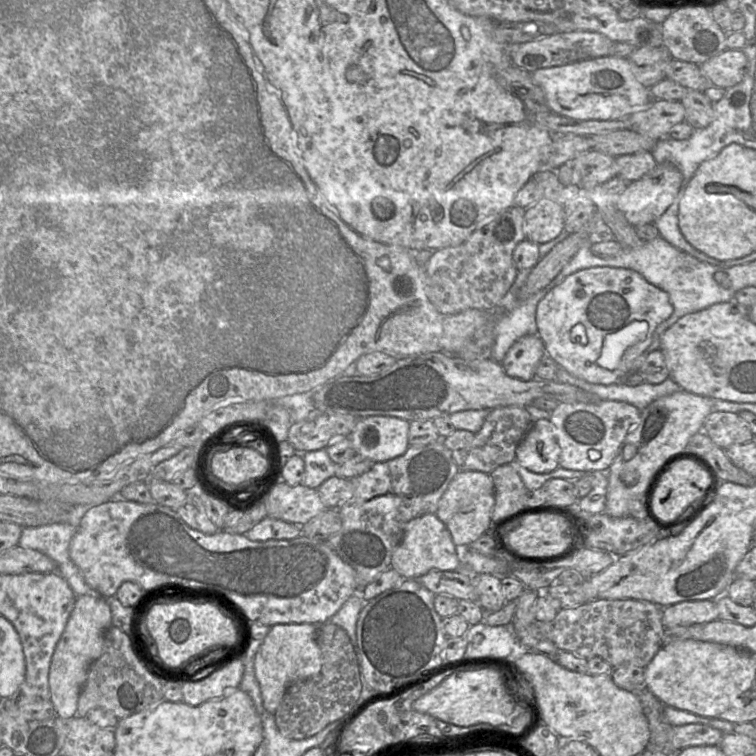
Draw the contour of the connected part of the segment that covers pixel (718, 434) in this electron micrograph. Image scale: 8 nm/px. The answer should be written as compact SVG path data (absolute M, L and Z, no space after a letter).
M713 411L705 419L702 430L722 449L755 441L748 424L737 413Z

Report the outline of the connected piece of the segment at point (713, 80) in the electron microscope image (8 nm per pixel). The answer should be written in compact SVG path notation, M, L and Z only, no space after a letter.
M725 49L700 64L711 85L724 89L738 84L745 76L748 60L742 50Z

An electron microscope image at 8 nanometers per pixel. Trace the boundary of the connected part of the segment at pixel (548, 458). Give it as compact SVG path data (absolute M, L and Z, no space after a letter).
M548 419L535 420L516 449L516 460L534 473L549 473L559 466L560 447L554 425Z

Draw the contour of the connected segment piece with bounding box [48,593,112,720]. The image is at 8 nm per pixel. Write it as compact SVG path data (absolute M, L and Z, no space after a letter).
M95 593L77 596L65 629L52 655L48 682L55 715L63 720L76 716L78 698L86 681L89 666L103 651L104 635L112 626L106 598Z

